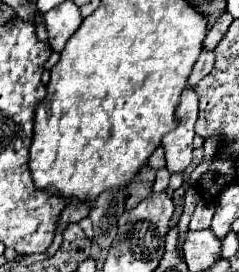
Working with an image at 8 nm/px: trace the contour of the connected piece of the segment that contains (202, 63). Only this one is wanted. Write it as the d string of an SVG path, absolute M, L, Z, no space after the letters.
M203 49L203 53L199 55L193 71L191 71L191 77L187 81L187 87L195 87L205 75L209 75L209 71L213 69L213 51L207 51Z

